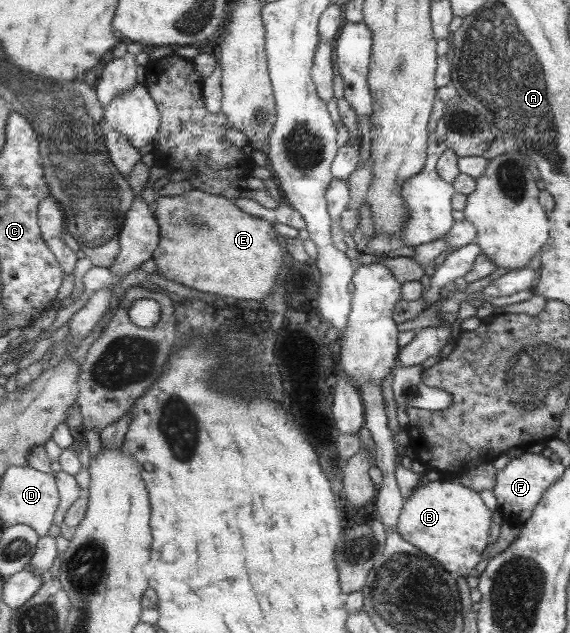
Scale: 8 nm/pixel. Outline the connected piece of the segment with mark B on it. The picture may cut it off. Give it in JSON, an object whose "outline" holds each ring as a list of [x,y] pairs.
{"outline":[[[437,479],[436,481],[423,481],[416,488],[415,493],[405,500],[397,518],[395,530],[412,546],[424,551],[429,558],[435,559],[443,570],[456,577],[466,578],[470,575],[470,570],[476,566],[476,562],[480,560],[480,552],[486,548],[488,526],[490,526],[490,512],[482,504],[476,491],[462,486],[457,480],[448,482]]]}

